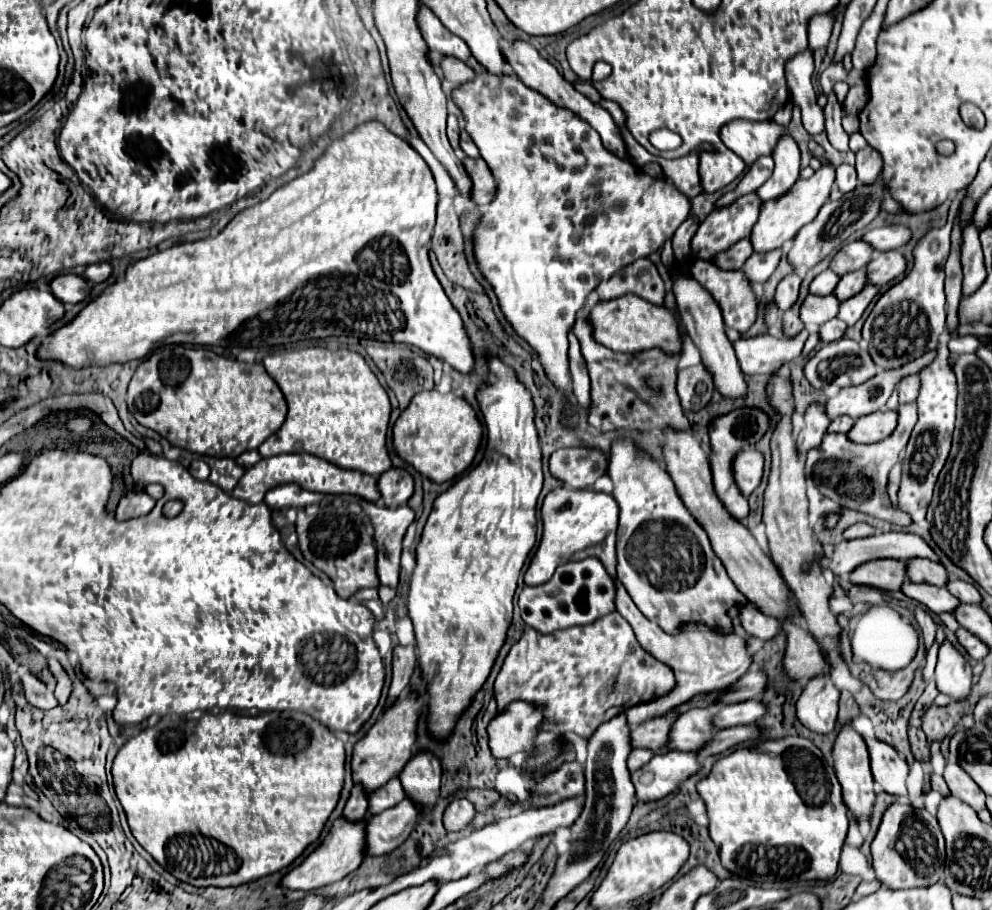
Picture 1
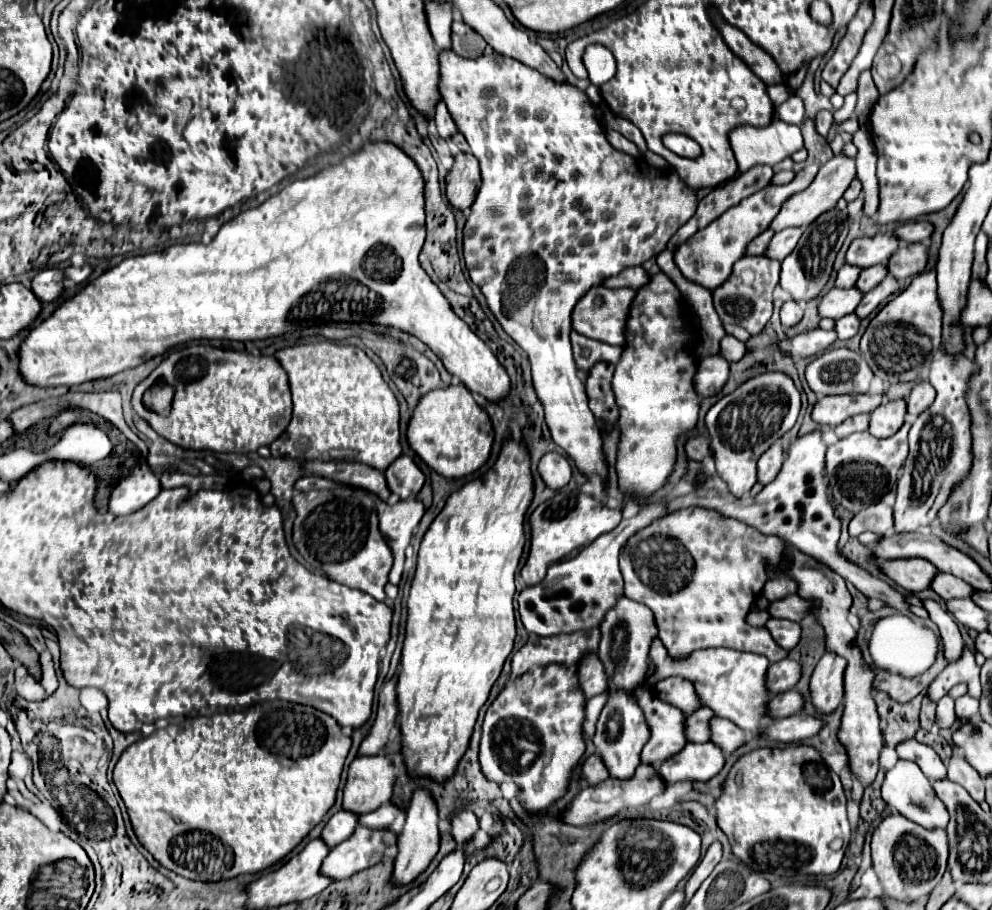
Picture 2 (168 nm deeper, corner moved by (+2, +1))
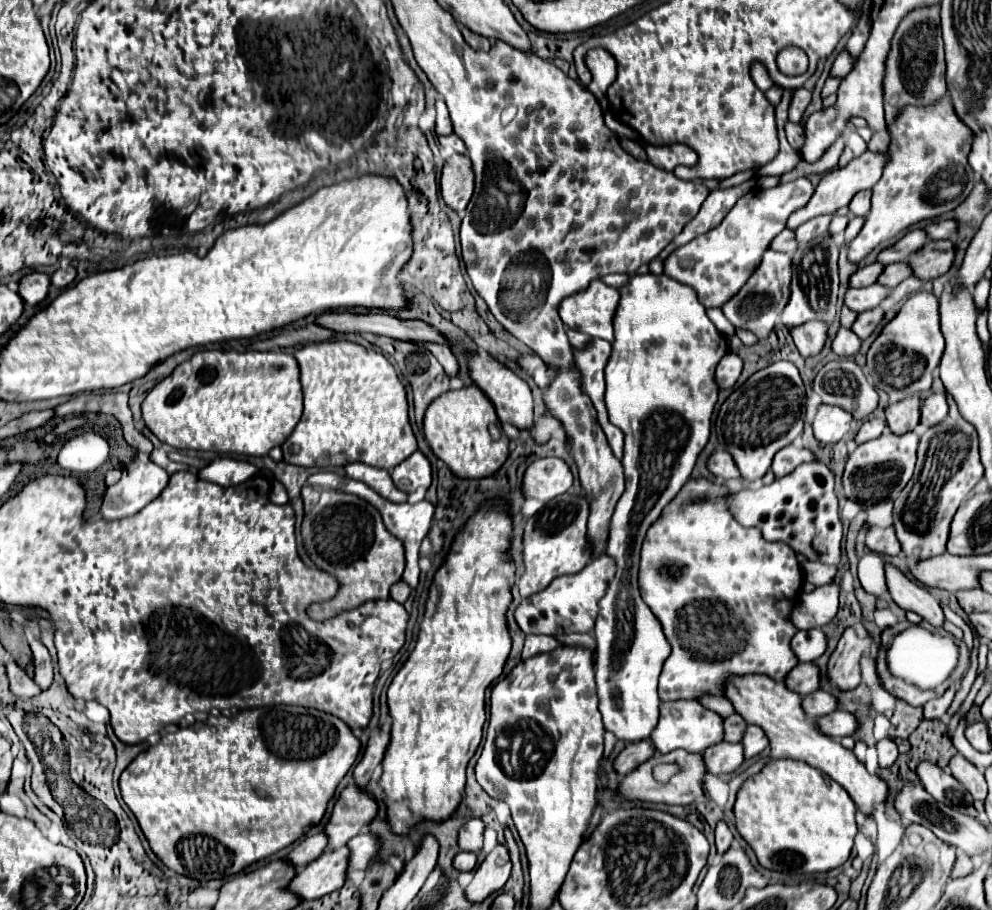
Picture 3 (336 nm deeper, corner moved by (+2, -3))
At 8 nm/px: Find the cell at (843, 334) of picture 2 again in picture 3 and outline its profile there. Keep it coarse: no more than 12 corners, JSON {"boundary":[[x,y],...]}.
{"boundary":[[880,306],[860,312],[852,324],[854,334],[868,338],[884,316]]}

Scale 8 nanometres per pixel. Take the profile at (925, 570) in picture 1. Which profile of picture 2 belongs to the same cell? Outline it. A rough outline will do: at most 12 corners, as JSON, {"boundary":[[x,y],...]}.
{"boundary":[[938,574],[932,590],[944,600],[972,598],[976,592],[964,580]]}

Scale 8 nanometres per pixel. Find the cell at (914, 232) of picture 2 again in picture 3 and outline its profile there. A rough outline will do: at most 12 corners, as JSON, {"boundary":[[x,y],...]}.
{"boundary":[[940,220],[924,228],[930,240],[954,238],[956,222]]}

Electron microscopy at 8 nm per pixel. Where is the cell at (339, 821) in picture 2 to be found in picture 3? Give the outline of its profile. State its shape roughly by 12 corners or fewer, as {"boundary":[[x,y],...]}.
{"boundary":[[326,832],[306,838],[288,854],[304,868],[326,850]]}

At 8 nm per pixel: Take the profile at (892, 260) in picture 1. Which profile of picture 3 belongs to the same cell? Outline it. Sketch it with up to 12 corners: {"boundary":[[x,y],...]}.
{"boundary":[[950,240],[926,242],[906,264],[922,280],[948,272],[954,260]]}

